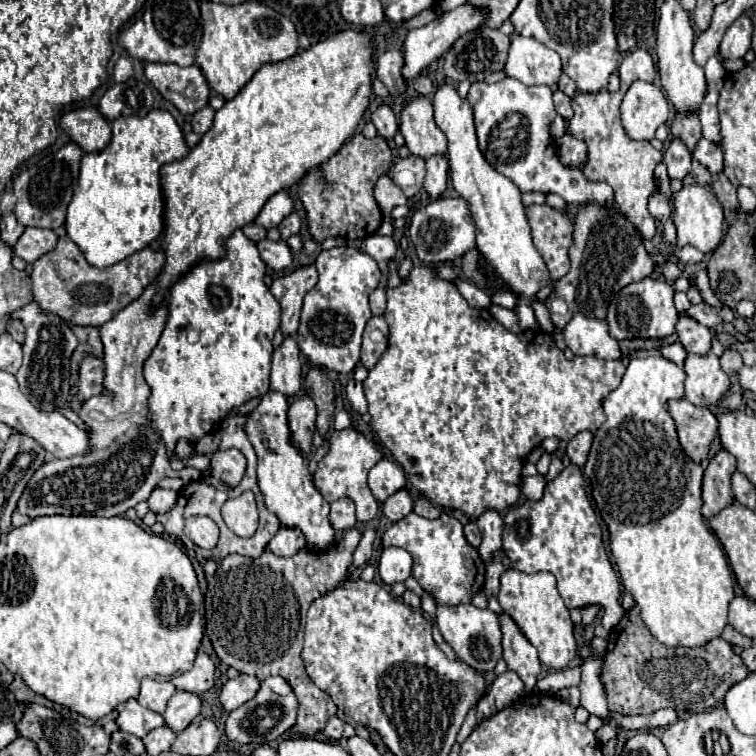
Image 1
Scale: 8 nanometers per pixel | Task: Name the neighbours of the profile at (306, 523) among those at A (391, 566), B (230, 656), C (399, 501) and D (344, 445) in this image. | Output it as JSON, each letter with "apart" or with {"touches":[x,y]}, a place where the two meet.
{"A":"apart","B":{"touches":[323,548]},"C":"apart","D":{"touches":[319,492]}}

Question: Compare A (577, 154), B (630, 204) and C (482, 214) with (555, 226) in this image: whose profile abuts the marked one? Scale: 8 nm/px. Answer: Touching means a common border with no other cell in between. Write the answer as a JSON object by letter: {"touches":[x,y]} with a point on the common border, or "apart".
{"A":"apart","B":"apart","C":{"touches":[536,247]}}

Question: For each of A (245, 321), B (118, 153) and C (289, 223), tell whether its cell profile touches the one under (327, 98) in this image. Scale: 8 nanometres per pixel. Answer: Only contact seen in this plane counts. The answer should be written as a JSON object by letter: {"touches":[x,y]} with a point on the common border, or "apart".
{"A":{"touches":[203,258]},"B":{"touches":[162,189]},"C":"apart"}

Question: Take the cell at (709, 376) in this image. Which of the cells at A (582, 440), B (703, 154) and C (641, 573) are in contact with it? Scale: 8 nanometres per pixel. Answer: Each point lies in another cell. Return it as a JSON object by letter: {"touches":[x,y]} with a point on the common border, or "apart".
{"A":"apart","B":"apart","C":{"touches":[684,380]}}

